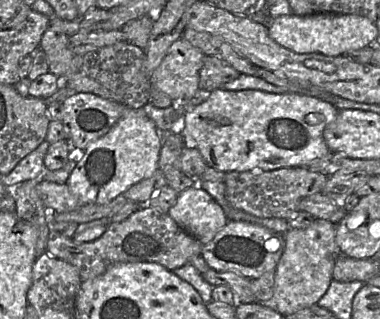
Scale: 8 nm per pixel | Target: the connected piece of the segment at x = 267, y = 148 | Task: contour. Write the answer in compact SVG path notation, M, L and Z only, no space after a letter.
M218 88L211 91L205 101L185 113L185 127L181 136L187 148L200 151L208 167L224 173L300 167L330 152L323 138L323 130L336 119L338 111L331 103L304 94Z

